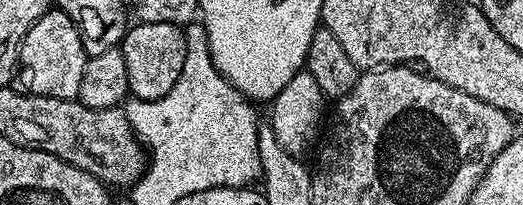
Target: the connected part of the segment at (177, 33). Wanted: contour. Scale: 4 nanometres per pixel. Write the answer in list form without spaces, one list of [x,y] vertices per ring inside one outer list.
[[[148,21],[132,24],[121,42],[121,48],[129,67],[131,93],[138,100],[161,99],[183,80],[189,52],[189,37],[184,26]]]

